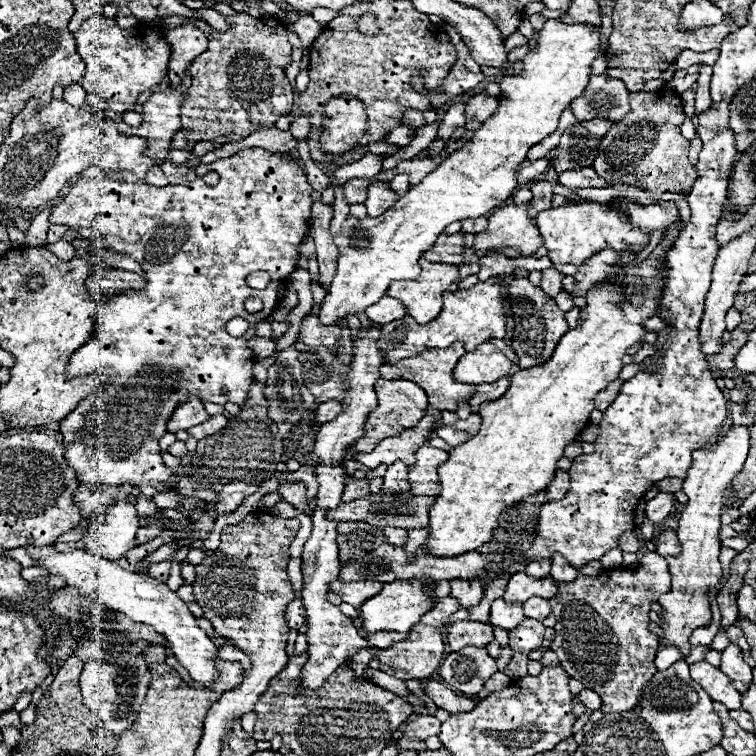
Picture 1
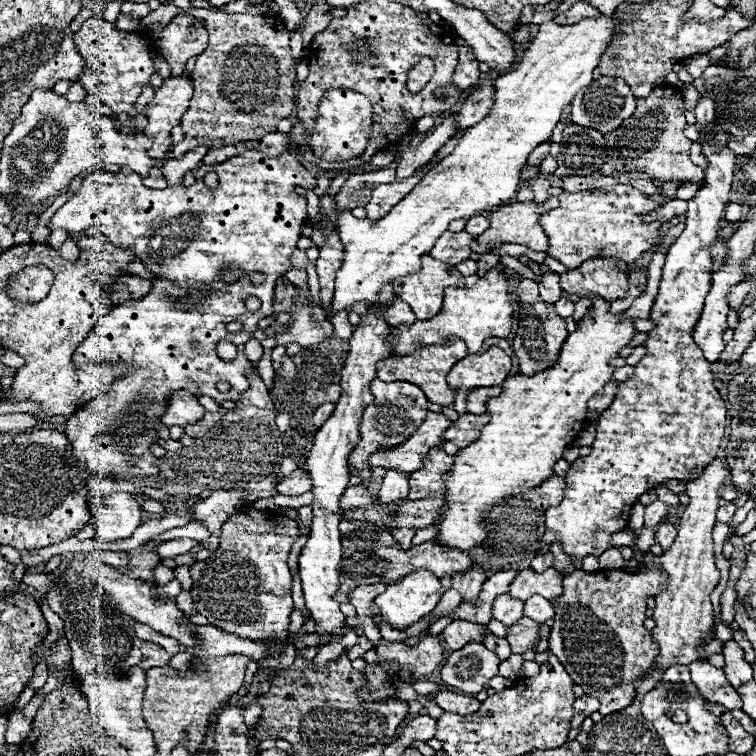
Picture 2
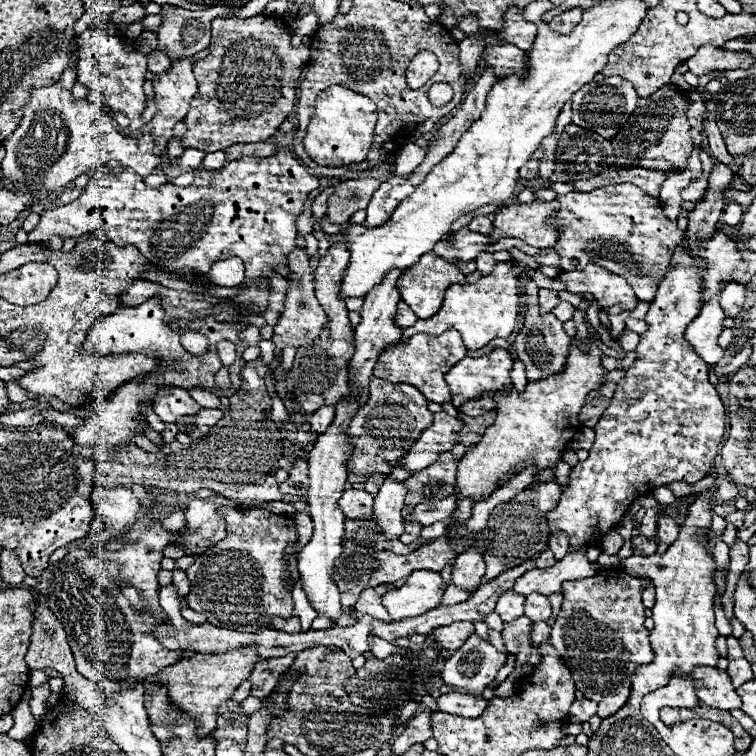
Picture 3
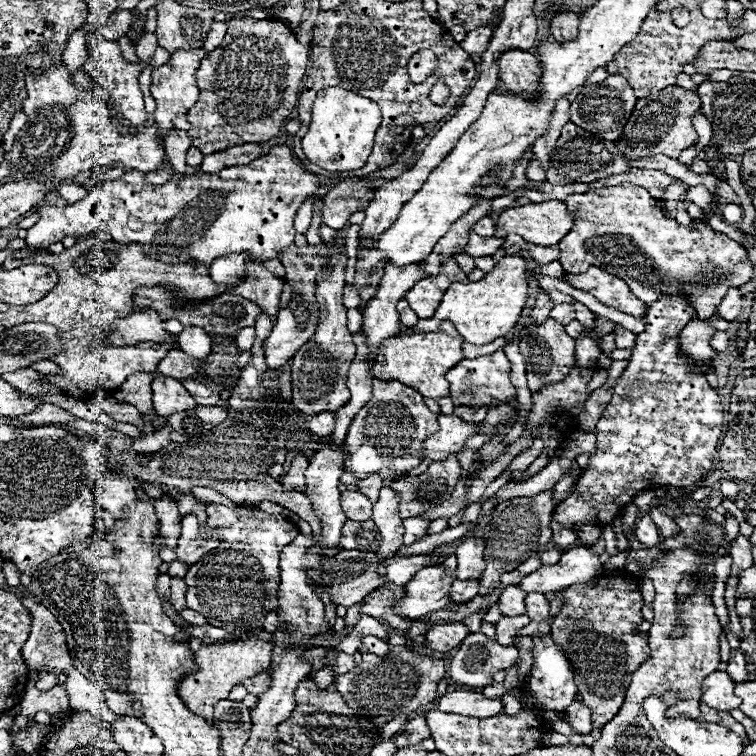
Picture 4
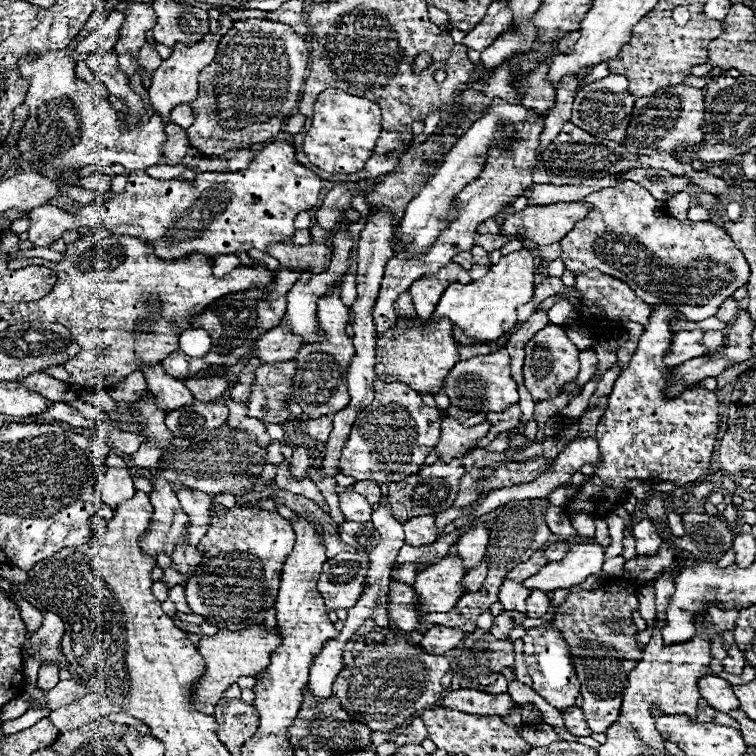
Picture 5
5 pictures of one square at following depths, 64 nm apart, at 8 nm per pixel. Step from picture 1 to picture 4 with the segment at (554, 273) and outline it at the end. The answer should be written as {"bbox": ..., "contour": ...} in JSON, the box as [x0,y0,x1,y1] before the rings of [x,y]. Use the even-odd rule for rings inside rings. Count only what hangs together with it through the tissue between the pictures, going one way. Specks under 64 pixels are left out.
{"bbox":[526,292,554,326],"contour":[[[540,292],[538,298],[536,298],[536,304],[534,304],[532,312],[530,312],[530,318],[528,318],[528,324],[526,324],[526,326],[530,326],[530,324],[540,324],[540,322],[548,320],[548,312],[550,312],[552,308],[554,308],[554,304],[548,300],[548,294],[546,294],[546,292]]]}

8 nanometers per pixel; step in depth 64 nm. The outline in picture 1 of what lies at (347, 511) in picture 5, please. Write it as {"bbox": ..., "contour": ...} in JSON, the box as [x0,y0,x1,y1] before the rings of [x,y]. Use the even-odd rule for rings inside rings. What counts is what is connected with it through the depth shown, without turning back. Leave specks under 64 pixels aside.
{"bbox":[342,478,370,502],"contour":[[[348,478],[346,480],[346,488],[342,494],[342,502],[350,502],[350,500],[362,500],[362,496],[368,496],[370,488],[368,488],[368,480],[354,480]]]}

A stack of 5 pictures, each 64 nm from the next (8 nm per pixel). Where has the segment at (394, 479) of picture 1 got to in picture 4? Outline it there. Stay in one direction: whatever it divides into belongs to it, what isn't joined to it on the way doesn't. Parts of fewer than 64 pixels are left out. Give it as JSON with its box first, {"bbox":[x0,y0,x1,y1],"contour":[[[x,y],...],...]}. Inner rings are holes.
{"bbox":[372,486,402,560],"contour":[[[388,486],[380,490],[378,502],[374,502],[372,522],[378,526],[382,534],[382,544],[376,550],[376,558],[386,560],[386,556],[396,556],[398,548],[402,546],[402,520],[398,518],[398,496]]]}

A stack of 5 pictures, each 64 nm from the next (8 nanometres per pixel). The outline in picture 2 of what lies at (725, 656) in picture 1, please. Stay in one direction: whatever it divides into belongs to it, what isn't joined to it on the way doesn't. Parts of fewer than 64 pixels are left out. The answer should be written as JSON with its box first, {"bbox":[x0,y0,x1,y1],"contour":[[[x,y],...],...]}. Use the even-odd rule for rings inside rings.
{"bbox":[724,640,752,688],"contour":[[[728,640],[724,644],[724,658],[726,658],[726,666],[724,666],[724,672],[730,680],[730,684],[734,688],[740,688],[744,682],[748,682],[752,678],[752,666],[744,660],[744,652],[740,648],[738,642],[734,640]]]}

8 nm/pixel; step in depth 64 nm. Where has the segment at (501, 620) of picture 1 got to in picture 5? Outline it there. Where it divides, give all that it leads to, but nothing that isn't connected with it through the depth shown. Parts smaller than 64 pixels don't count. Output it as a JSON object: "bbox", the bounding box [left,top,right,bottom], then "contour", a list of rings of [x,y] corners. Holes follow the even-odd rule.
{"bbox":[500,580,530,612],"contour":[[[504,580],[500,586],[500,602],[504,610],[516,610],[526,612],[526,598],[530,596],[530,590],[524,584],[518,584],[514,580]]]}

